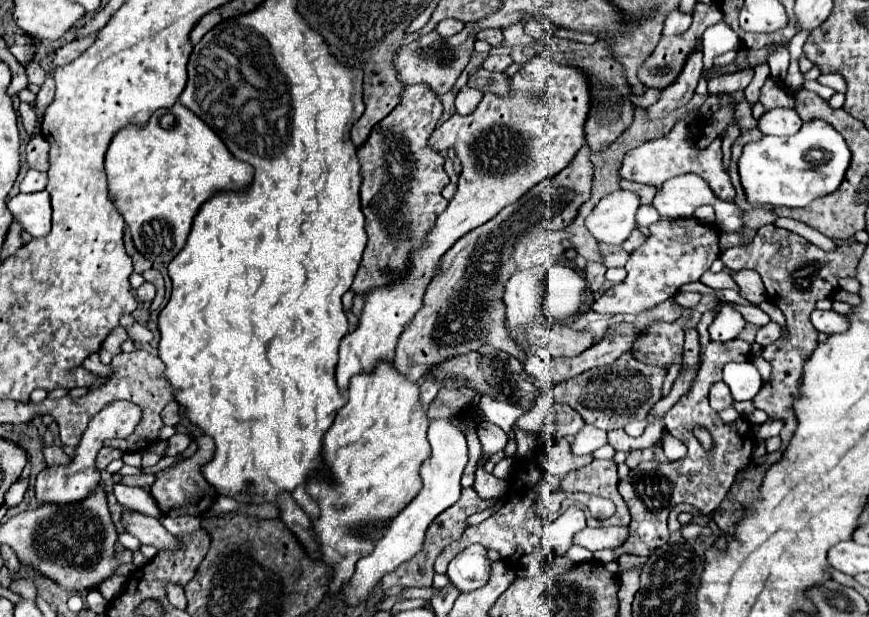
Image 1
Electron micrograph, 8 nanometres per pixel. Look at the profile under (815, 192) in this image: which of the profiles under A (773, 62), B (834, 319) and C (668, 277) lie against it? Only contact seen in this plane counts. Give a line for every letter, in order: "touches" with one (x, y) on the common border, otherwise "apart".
A: apart
B: apart
C: apart

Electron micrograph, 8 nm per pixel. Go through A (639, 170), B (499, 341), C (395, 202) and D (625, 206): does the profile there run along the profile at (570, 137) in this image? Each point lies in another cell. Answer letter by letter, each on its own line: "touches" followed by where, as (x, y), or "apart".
A: apart
B: touches (510, 204)
C: touches (411, 255)
D: apart

